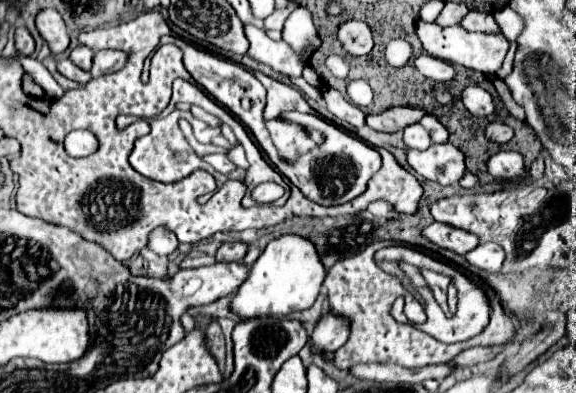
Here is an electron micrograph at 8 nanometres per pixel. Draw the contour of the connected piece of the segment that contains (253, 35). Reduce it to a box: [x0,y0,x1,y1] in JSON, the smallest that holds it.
[245,26,303,78]

